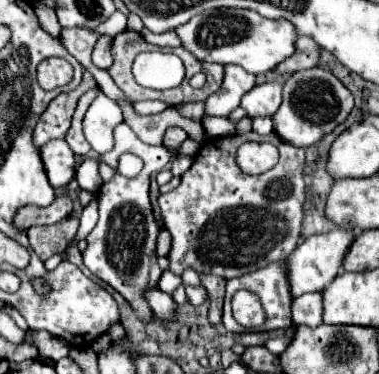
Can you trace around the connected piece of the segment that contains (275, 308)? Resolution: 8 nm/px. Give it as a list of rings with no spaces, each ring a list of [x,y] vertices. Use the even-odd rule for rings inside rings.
[[[277,261],[277,263],[271,263],[263,269],[257,269],[255,273],[249,273],[249,275],[243,275],[243,277],[237,277],[237,279],[229,279],[227,281],[227,295],[225,295],[225,307],[223,307],[223,325],[227,327],[227,331],[231,333],[245,333],[247,329],[241,327],[233,315],[231,315],[231,297],[235,291],[239,289],[247,289],[251,293],[255,293],[259,299],[261,299],[261,305],[265,309],[265,323],[261,327],[255,327],[251,331],[273,331],[273,329],[285,329],[291,325],[291,295],[289,295],[289,285],[287,285],[287,279],[285,279],[285,261]]]

